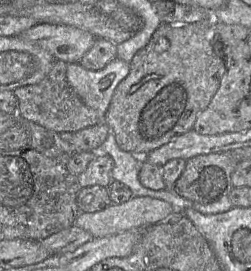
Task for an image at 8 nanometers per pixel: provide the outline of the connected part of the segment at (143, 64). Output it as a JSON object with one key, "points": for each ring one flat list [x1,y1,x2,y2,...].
{"points":[[162,23,156,29,148,44,140,49,130,61,129,74,116,87,109,107,103,117,103,122,105,122,110,128,110,132,113,133,116,143,121,150,135,155,146,155,168,143,174,136,193,130,198,115,210,104,212,98,218,91,221,80,226,72,226,65,222,53,218,51,218,43,219,41,215,41,211,38,211,27,207,26,207,23,191,23,189,25,171,25]]}

